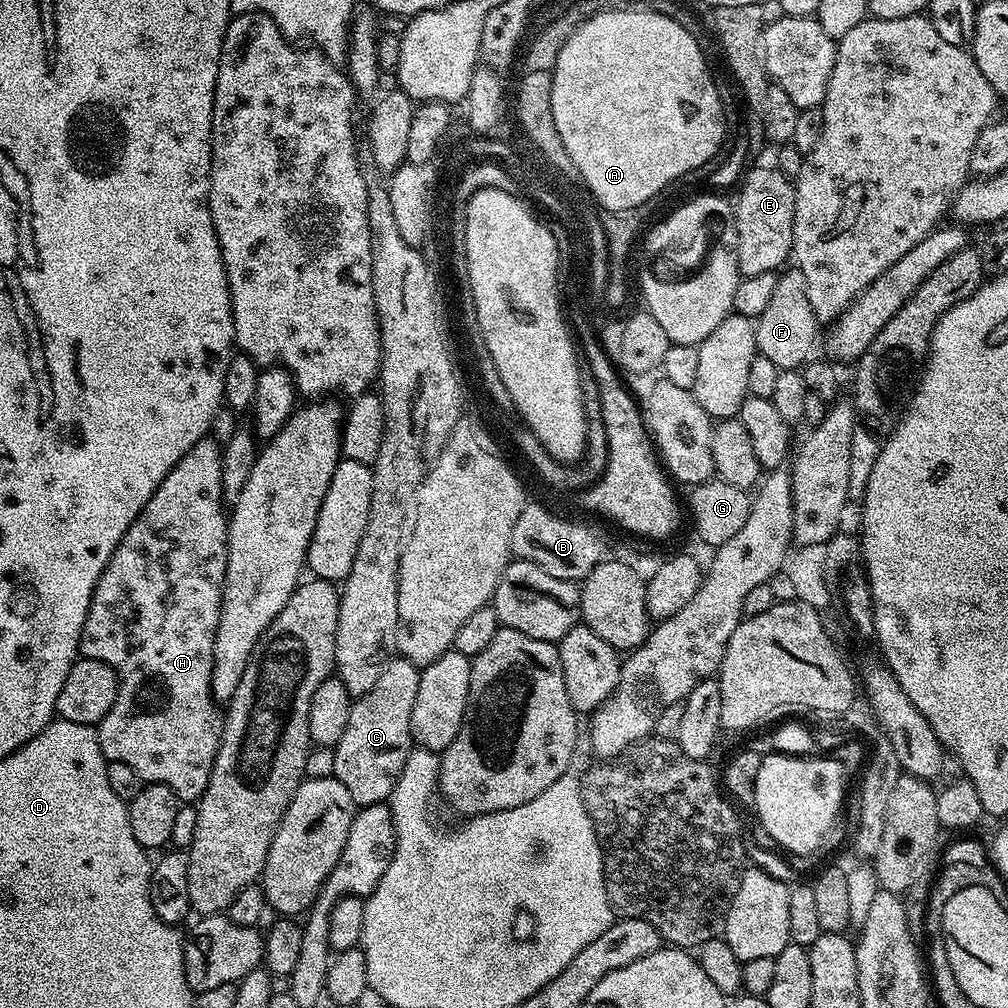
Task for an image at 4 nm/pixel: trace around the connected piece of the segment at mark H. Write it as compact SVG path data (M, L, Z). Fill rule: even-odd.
M205 438L198 441L162 478L158 490L146 502L146 506L138 514L136 521L126 530L126 534L118 542L114 554L110 554L110 562L102 570L98 582L94 586L94 594L90 598L90 608L86 614L86 622L82 626L80 635L79 655L86 660L106 662L115 670L120 685L114 706L102 718L96 728L96 737L100 743L100 749L105 760L114 762L126 762L126 766L134 769L145 784L164 784L176 795L177 801L196 802L206 790L210 782L212 767L216 761L216 751L220 745L220 729L222 727L222 712L217 701L212 698L212 655L214 654L214 638L218 630L218 618L220 617L220 604L224 601L224 575L228 565L228 522L226 505L222 496L222 448L216 440Z

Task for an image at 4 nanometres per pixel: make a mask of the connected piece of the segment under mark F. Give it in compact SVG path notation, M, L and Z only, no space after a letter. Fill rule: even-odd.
M788 266L776 277L774 295L762 314L755 317L756 351L759 355L770 358L774 366L782 370L796 370L809 363L813 355L812 347L816 344L816 328L818 321L810 306L810 298L806 295L806 277L802 270Z

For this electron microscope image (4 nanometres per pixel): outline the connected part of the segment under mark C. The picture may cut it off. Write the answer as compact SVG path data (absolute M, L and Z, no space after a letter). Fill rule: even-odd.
M393 658L382 670L382 678L374 682L374 690L353 699L350 722L346 722L346 731L334 749L332 775L338 782L342 782L342 786L346 786L346 790L350 790L350 798L358 806L385 803L402 774L406 758L414 747L412 715L414 714L414 698L418 698L420 673L421 669L410 661Z

